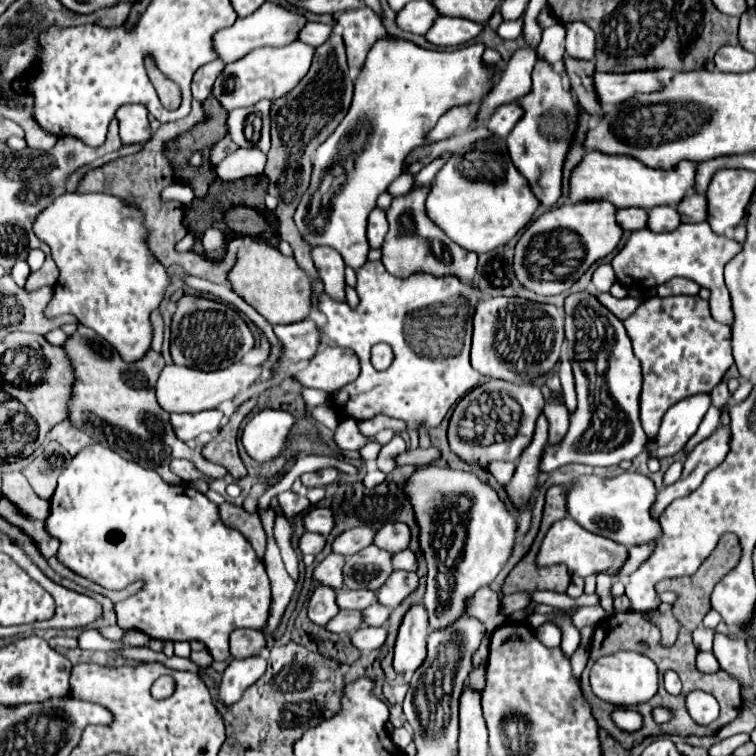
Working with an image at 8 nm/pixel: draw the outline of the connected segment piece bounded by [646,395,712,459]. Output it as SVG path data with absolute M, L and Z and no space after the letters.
M692 395L676 403L676 407L670 407L662 419L656 443L646 445L648 453L660 459L660 457L672 457L678 451L682 451L686 441L696 433L710 405L712 405L710 395Z

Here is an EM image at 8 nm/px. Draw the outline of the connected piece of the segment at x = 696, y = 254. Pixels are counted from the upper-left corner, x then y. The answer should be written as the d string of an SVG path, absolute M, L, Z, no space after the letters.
M680 223L676 231L668 233L652 233L646 229L632 231L626 245L612 259L612 269L616 273L618 283L626 289L650 289L666 283L672 277L688 277L696 281L700 287L710 289L710 313L716 321L730 325L732 323L732 307L730 295L724 285L724 265L742 249L734 239L712 233L708 223Z

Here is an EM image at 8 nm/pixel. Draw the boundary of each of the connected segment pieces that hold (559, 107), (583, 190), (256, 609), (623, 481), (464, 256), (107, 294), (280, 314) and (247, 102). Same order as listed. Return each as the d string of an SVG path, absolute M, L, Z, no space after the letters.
M544 61L536 63L532 91L518 99L518 103L524 109L524 115L506 137L508 155L526 179L534 179L530 181L530 189L536 197L541 197L540 202L545 206L554 206L561 196L562 163L576 125L578 103L574 101L572 93L564 89L562 75Z
M586 153L582 161L570 173L570 203L582 201L610 201L618 209L642 207L652 209L656 205L676 205L694 187L694 163L678 163L676 169L648 169L640 161L626 155Z
M98 443L88 445L88 447L80 449L72 457L68 467L58 477L58 487L56 487L56 493L50 499L50 515L44 521L44 529L46 529L46 533L50 537L60 541L60 547L58 547L58 553L56 553L58 561L64 567L68 567L70 571L74 571L76 575L80 575L80 577L84 577L84 579L88 579L92 583L98 583L104 589L124 589L124 587L128 587L130 583L136 583L136 581L144 583L144 587L138 593L130 595L126 601L120 601L120 605L118 605L118 625L122 629L136 629L136 631L142 631L142 633L146 633L146 635L150 635L152 639L158 639L158 641L172 641L172 643L176 643L176 641L202 641L216 661L224 661L230 655L228 637L230 637L230 633L234 629L248 627L248 629L262 631L262 627L264 627L264 623L268 619L270 581L268 581L264 563L256 557L252 545L244 539L242 533L238 533L236 529L226 527L222 522L218 505L214 505L206 495L198 493L190 485L176 487L176 485L164 483L160 479L160 475L156 475L156 471L148 471L148 469L140 467L138 463L128 463L126 459L122 459L118 453L114 453L108 447L102 447Z
M622 473L618 477L580 475L566 491L568 515L586 531L608 537L626 547L642 545L660 537L660 525L650 517L650 507L656 501L654 483L640 473Z
M428 187L412 189L410 193L402 197L394 197L392 205L386 209L388 219L388 233L382 243L382 263L388 269L388 273L396 277L410 277L414 273L430 273L430 275L454 275L462 283L472 285L474 273L476 273L476 261L478 255L464 251L462 247L456 247L440 227L436 227L426 215L424 215L424 199L426 199Z
M64 193L36 217L32 229L36 237L50 247L52 259L60 269L54 299L48 305L46 315L54 317L60 313L72 313L82 325L94 329L102 339L106 339L126 361L140 359L152 339L148 317L164 299L164 291L170 283L170 275L152 257L144 243L146 231L140 211L106 193Z
M250 241L240 247L236 263L226 277L232 291L272 325L296 323L310 313L310 279L298 267L294 257L284 257L276 247L264 241Z
M294 41L284 47L260 47L250 51L246 57L228 63L224 71L218 75L212 87L212 97L220 101L220 105L226 111L238 109L238 107L250 107L258 103L260 99L278 99L280 95L286 95L296 87L296 83L306 75L310 61L312 61L314 49L306 43Z

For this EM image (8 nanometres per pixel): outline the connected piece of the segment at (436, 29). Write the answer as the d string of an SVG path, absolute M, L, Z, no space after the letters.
M438 17L424 37L436 47L456 47L474 39L480 31L482 31L482 25L476 25L468 19Z

